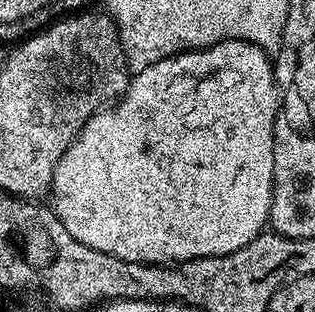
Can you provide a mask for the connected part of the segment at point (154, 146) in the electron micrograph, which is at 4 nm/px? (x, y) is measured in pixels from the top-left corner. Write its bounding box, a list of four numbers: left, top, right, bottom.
[51,39,279,265]

